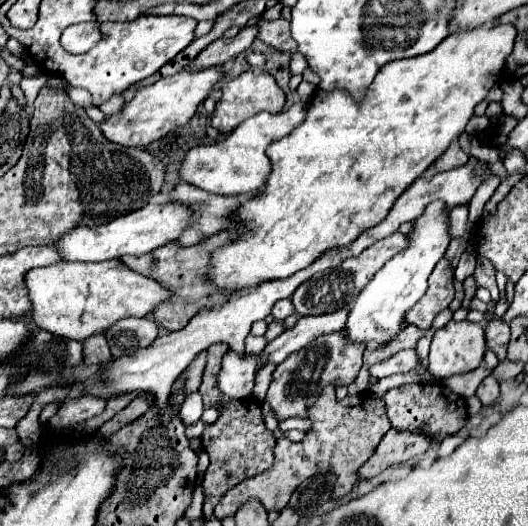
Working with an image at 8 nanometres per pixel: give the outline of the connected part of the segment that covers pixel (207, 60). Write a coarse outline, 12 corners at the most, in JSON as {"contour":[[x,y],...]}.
{"contour":[[244,26],[234,38],[218,38],[194,60],[196,68],[218,66],[238,56],[258,36]]}

